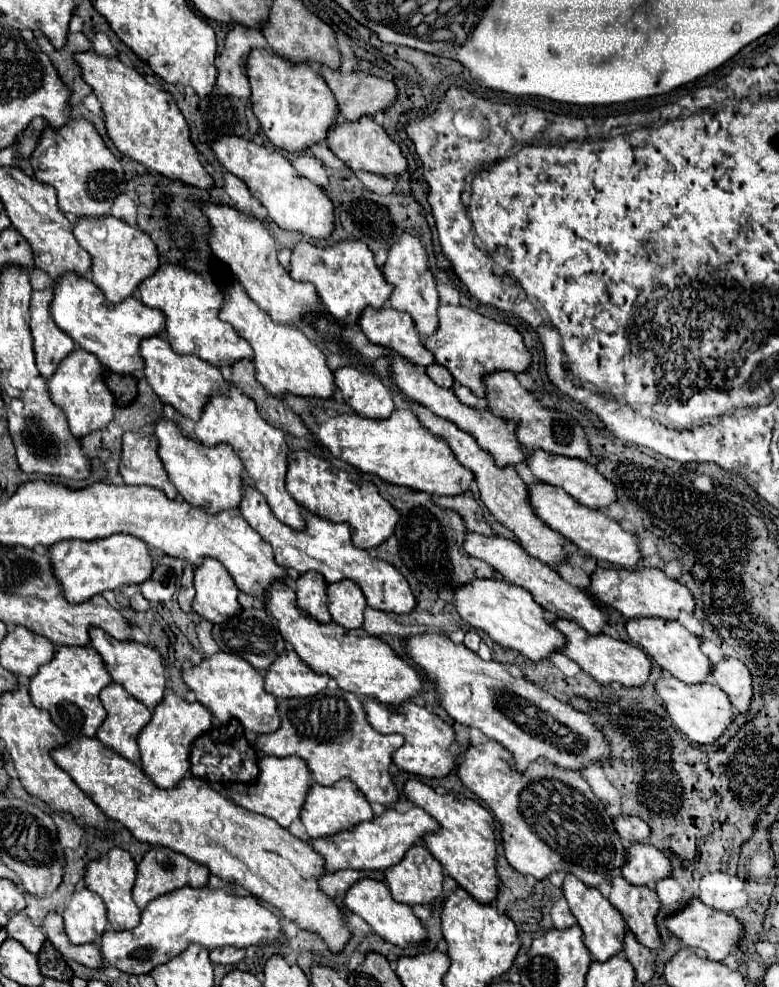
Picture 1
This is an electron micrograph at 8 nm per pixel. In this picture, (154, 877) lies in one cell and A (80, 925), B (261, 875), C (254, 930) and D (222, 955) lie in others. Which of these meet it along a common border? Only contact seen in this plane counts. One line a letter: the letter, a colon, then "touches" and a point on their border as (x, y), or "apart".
A: apart
B: touches (185, 856)
C: touches (173, 891)
D: apart

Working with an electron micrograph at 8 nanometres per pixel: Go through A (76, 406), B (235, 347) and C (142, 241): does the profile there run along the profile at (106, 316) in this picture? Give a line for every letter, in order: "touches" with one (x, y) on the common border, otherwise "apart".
A: touches (93, 354)
B: touches (154, 308)
C: touches (106, 296)

